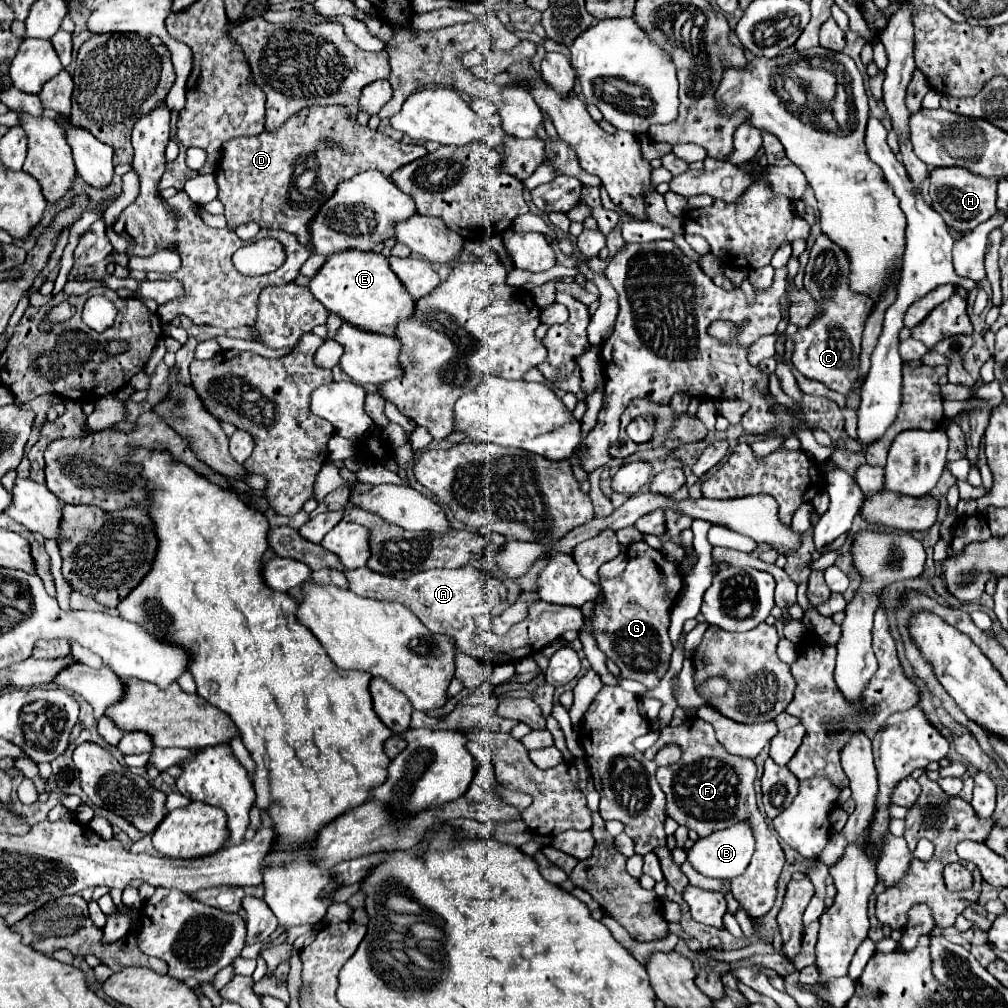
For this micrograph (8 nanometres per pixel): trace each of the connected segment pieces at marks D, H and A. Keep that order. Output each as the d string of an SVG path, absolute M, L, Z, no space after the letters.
M342 105L306 107L294 113L294 117L288 119L280 129L262 131L260 135L252 135L252 137L236 137L236 139L224 141L222 145L224 159L220 162L215 175L219 186L218 199L225 207L224 215L228 219L230 229L234 229L240 223L254 221L260 227L288 231L296 235L296 239L306 249L312 249L308 225L312 217L316 217L316 213L320 211L320 205L324 205L330 193L336 191L336 185L340 181L348 181L350 177L364 173L368 169L376 169L386 177L390 177L398 167L408 165L424 157L426 153L428 151L424 145L394 141L392 137L380 131L372 131L368 125L360 125L356 119L348 117L348 111Z
M962 167L932 169L930 173L932 207L944 217L950 229L956 229L960 233L972 231L996 213L996 185L998 185L996 179L984 179L984 177L972 175L968 169L962 169Z
M466 565L460 569L432 569L424 573L416 573L408 579L396 579L388 575L380 575L368 567L344 571L348 579L348 589L354 591L360 597L376 599L376 601L396 601L404 607L412 609L412 613L432 631L432 633L446 633L452 639L456 639L456 645L462 653L468 653L470 657L482 659L492 665L500 663L514 663L518 659L530 657L538 651L542 651L546 645L550 645L556 637L562 637L566 631L578 631L582 627L582 611L564 607L564 605L550 605L544 601L538 601L530 607L528 619L514 625L506 637L496 637L490 633L484 633L476 625L476 617L490 613L492 607L498 605L498 595L508 595L508 589L504 589L500 583L492 589L486 587L484 573L478 567Z

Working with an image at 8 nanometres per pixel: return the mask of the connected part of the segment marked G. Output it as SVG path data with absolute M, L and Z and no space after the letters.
M644 541L632 543L626 559L628 565L620 577L600 577L604 599L594 605L590 615L592 637L596 639L598 649L620 667L624 679L654 689L668 671L670 655L674 651L668 637L668 625L670 609L682 589L682 575L678 565L670 563L660 551L648 547Z

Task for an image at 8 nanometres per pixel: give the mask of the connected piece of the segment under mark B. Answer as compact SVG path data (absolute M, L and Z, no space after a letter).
M738 823L738 825L732 825L724 831L716 831L716 833L704 837L704 839L698 839L694 843L694 847L690 849L688 861L698 873L702 873L706 877L734 879L740 873L744 873L744 869L750 863L752 853L754 853L754 837L752 837L750 825L748 823Z

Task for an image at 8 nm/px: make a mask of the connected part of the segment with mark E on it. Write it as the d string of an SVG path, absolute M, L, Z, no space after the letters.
M352 249L330 255L324 267L312 277L310 291L330 313L342 317L342 321L348 321L368 333L388 337L394 337L398 323L412 317L414 311L414 299L408 297L404 285L400 285L400 279L392 273L388 259L370 251Z

